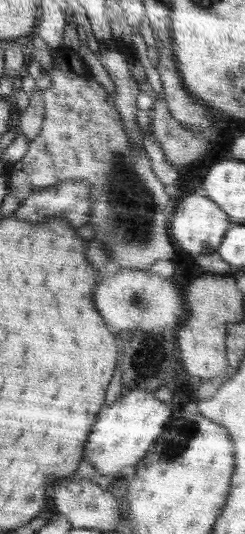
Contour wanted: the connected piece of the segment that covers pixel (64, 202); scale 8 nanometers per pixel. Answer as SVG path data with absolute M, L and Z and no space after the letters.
M85 180L59 182L56 186L39 189L23 199L16 210L17 219L43 222L47 218L65 218L71 227L81 227L89 221L90 185Z

